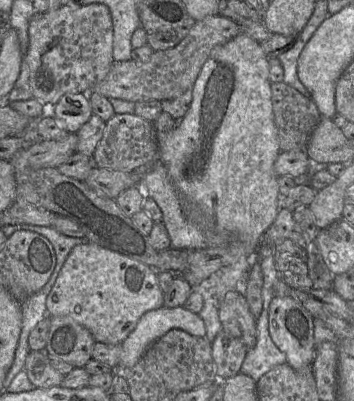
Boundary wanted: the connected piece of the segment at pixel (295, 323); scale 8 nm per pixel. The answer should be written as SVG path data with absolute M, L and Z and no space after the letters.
M275 296L269 305L268 331L295 370L309 369L315 355L314 318L295 299Z

